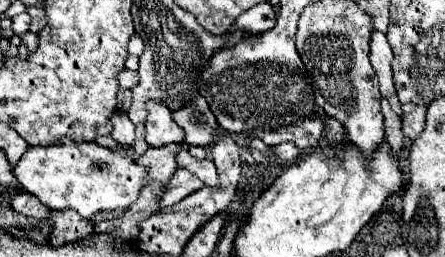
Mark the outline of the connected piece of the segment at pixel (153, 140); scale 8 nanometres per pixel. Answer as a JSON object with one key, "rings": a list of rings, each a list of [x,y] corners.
{"rings":[[[156,100],[146,102],[146,142],[152,148],[162,148],[170,142],[182,142],[184,130],[174,122],[172,112]]]}

